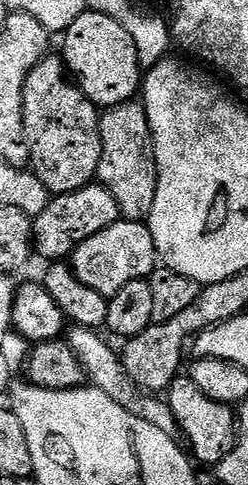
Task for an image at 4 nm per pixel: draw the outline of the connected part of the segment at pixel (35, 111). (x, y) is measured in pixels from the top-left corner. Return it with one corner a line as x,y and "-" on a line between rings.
54,53
47,54
36,69
28,73
22,93
28,163
34,175
44,181
51,196
67,195
97,180
102,152
99,118
99,108
88,101
78,84
72,81
65,59

